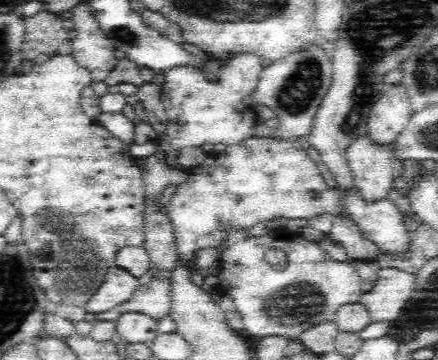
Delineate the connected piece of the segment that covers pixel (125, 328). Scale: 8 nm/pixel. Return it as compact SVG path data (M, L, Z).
M123 312L116 320L116 333L125 343L149 344L158 334L158 321L145 314Z

